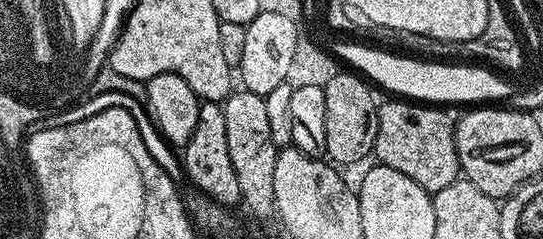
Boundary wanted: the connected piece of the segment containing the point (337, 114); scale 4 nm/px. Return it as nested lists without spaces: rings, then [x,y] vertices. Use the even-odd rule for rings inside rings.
[[[339,70],[325,85],[324,133],[329,162],[334,165],[358,163],[374,150],[378,128],[379,100],[374,100],[375,88],[362,75]]]

